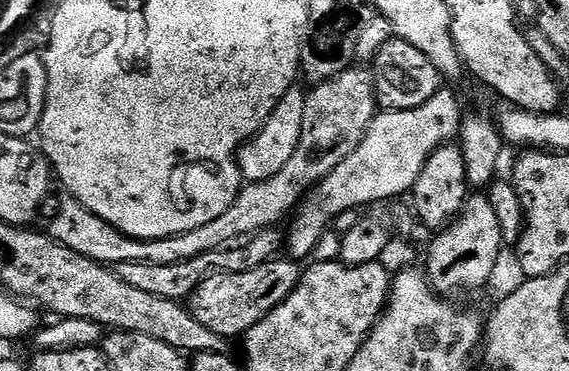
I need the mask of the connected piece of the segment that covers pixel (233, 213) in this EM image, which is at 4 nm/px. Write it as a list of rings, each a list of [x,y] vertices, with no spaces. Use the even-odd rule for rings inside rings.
[[[366,67],[346,68],[332,80],[314,85],[307,92],[304,132],[293,158],[273,178],[244,183],[240,187],[239,197],[231,203],[229,210],[225,210],[225,214],[221,214],[221,218],[213,218],[213,222],[205,222],[205,226],[197,226],[197,230],[189,230],[185,234],[156,240],[138,240],[126,236],[121,230],[105,222],[105,218],[93,214],[81,201],[67,194],[59,204],[59,213],[51,220],[49,235],[61,246],[75,250],[101,265],[153,262],[153,266],[173,266],[177,262],[189,262],[201,254],[218,252],[221,248],[254,236],[256,232],[274,229],[300,207],[301,201],[320,180],[324,180],[341,161],[353,154],[353,150],[357,150],[361,138],[365,138],[369,126],[375,120],[375,78],[368,69],[366,72],[363,68]]]

